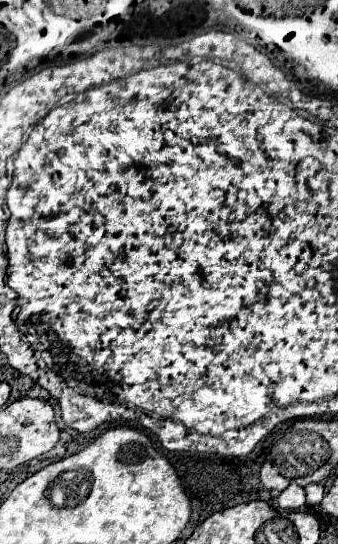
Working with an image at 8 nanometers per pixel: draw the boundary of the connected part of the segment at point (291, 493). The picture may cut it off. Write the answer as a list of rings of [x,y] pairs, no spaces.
[[[290,483],[280,495],[278,495],[278,509],[282,513],[286,511],[294,511],[294,509],[302,509],[306,503],[304,499],[304,489],[298,487],[296,483]]]

